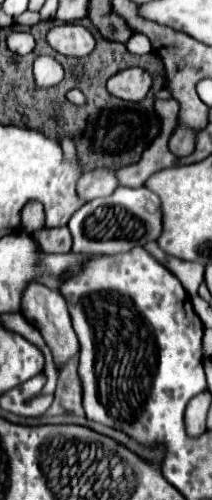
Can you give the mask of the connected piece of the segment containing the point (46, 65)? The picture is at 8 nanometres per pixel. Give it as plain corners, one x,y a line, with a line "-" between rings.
38,56
34,60
34,78
38,86
54,86
60,82
62,66
52,56

